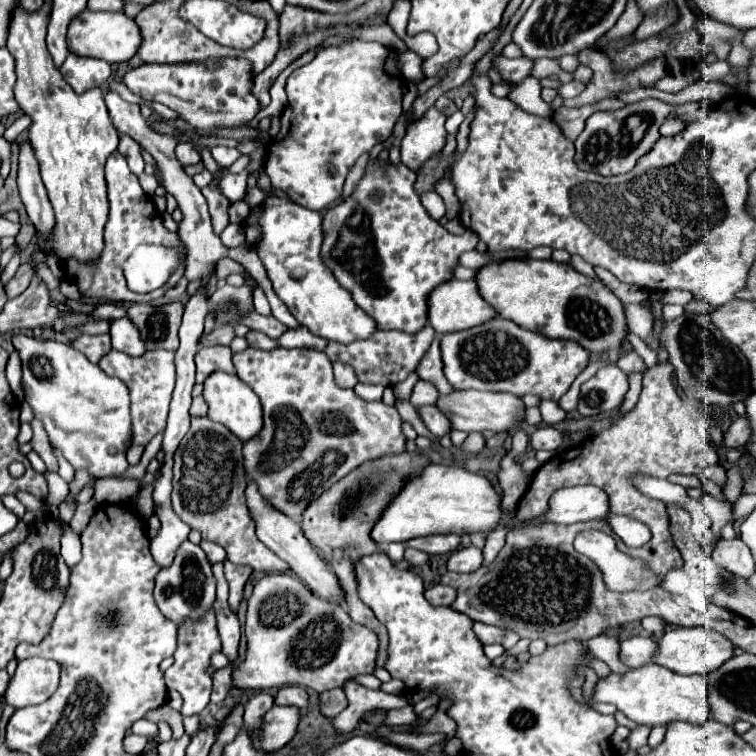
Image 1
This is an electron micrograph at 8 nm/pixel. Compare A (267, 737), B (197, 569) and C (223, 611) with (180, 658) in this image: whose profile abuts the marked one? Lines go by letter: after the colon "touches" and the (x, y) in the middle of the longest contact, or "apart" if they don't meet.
A: apart
B: touches (195, 618)
C: touches (217, 627)

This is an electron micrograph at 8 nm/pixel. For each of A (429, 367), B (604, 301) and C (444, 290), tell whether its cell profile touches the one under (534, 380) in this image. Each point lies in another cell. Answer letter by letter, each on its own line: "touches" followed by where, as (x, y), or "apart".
A: touches (442, 364)
B: touches (544, 334)
C: touches (469, 327)

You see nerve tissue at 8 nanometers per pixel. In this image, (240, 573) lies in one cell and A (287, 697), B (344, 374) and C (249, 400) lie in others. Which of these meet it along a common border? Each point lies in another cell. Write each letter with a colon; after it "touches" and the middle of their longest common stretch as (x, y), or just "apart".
A: apart
B: apart
C: apart

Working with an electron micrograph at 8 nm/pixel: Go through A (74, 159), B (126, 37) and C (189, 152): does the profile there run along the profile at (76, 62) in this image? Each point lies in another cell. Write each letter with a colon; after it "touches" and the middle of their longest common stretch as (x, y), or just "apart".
A: touches (72, 88)
B: touches (90, 57)
C: apart

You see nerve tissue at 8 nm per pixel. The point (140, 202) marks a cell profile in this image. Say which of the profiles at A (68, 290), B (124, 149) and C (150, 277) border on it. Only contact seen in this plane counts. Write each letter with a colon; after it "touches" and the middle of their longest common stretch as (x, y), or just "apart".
A: touches (76, 285)
B: touches (127, 163)
C: touches (169, 275)

